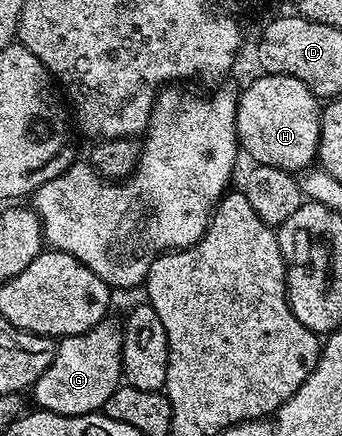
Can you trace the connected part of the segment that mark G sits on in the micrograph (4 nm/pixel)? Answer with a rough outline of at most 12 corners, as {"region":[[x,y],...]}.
{"region":[[123,325],[62,337],[33,385],[44,412],[99,412],[121,387]]}

